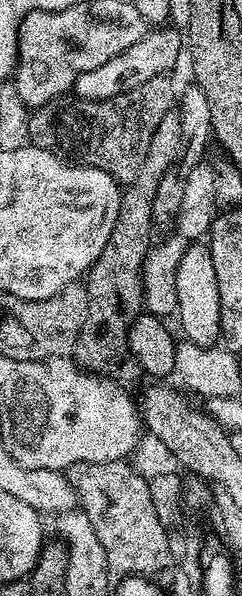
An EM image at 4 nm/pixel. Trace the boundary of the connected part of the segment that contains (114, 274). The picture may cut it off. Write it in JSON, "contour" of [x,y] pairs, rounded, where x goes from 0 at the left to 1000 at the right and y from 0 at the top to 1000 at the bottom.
{"contour":[[[702,186],[640,211],[640,225],[624,225],[624,245],[607,252],[607,265],[591,265],[591,279],[545,309],[512,310],[500,326],[492,359],[475,366],[475,379],[459,379],[459,399],[442,399],[442,413],[393,433],[368,448],[360,468],[347,471],[360,487],[360,534],[318,562],[318,572],[293,592],[326,617],[438,634],[488,639],[587,636],[583,616],[533,596],[533,542],[591,522],[587,450],[595,433],[620,419],[616,383],[636,381],[632,341],[640,319],[657,312],[657,299],[731,267],[748,250],[748,213],[727,186]]]}

